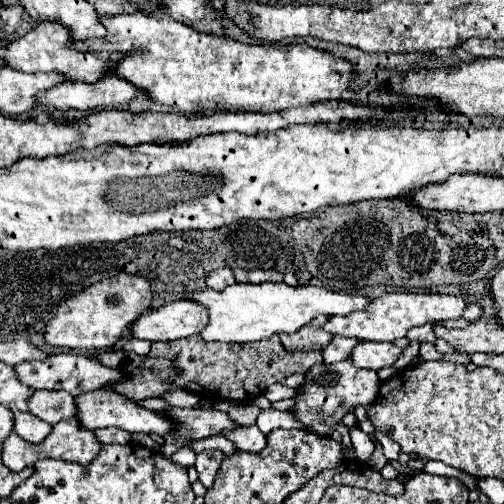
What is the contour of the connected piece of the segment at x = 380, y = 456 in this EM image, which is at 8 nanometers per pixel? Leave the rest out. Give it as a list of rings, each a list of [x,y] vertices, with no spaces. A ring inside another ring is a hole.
[[[375,438],[375,452],[373,452],[373,456],[371,456],[371,460],[369,460],[369,466],[373,468],[373,470],[381,470],[385,464],[387,464],[387,458],[385,458],[385,454],[383,454],[383,446],[381,446],[381,442]]]

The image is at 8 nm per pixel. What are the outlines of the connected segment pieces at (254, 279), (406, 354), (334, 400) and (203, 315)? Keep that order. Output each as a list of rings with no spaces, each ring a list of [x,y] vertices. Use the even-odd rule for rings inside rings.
[[[233,270],[237,282],[249,282],[249,284],[261,284],[261,282],[283,282],[283,274],[277,270]]]
[[[412,340],[410,345],[403,350],[403,354],[398,358],[397,362],[393,365],[397,370],[402,370],[409,364],[413,359],[419,355],[420,343],[416,340]]]
[[[351,360],[335,364],[317,364],[307,372],[307,384],[297,390],[297,420],[307,424],[313,432],[327,436],[333,426],[343,418],[345,412],[353,410],[359,404],[371,404],[379,394],[379,376],[373,370],[355,368]]]
[[[179,300],[139,316],[131,334],[149,342],[169,342],[199,334],[203,324],[207,324],[207,308],[195,300]]]

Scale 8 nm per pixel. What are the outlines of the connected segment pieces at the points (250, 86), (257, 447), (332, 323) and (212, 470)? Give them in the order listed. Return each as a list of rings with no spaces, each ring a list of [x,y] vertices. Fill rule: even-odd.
[[[121,14],[121,16],[99,16],[107,28],[107,36],[101,40],[85,40],[75,44],[79,50],[107,50],[125,52],[117,64],[115,74],[141,88],[153,102],[169,106],[175,112],[187,114],[209,114],[215,108],[227,112],[277,112],[293,106],[325,104],[341,100],[341,94],[349,88],[355,66],[339,58],[337,54],[311,48],[307,44],[243,44],[225,36],[203,34],[187,24],[179,24],[171,18],[151,18],[145,14]]]
[[[241,426],[233,432],[223,432],[231,442],[235,442],[237,450],[245,452],[261,452],[267,446],[267,436],[257,426]]]
[[[391,292],[381,298],[375,298],[365,310],[351,312],[349,316],[331,316],[329,322],[323,326],[331,334],[351,336],[359,340],[375,340],[375,342],[393,342],[403,338],[411,328],[423,326],[429,322],[441,320],[457,320],[463,316],[463,310],[469,304],[453,294],[421,294],[421,292]]]
[[[203,450],[201,454],[197,454],[195,468],[197,468],[199,480],[205,488],[209,488],[213,484],[215,474],[217,474],[223,458],[225,458],[225,454],[221,450]]]

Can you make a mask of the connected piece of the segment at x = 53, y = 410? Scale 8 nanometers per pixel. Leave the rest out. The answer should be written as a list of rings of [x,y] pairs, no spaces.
[[[35,392],[29,400],[31,414],[45,420],[47,424],[57,424],[59,420],[67,420],[77,416],[75,398],[67,392]]]

